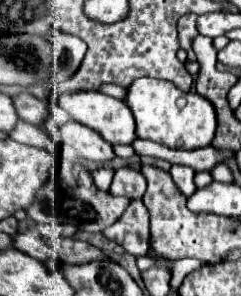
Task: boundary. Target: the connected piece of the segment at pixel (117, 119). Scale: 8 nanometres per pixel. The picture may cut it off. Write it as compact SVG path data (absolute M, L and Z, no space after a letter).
M86 91L86 93L68 93L68 95L60 95L56 93L56 103L68 111L72 115L74 121L98 131L108 143L112 145L130 145L136 139L136 123L134 117L130 113L130 107L124 105L124 101L108 97L100 91Z

